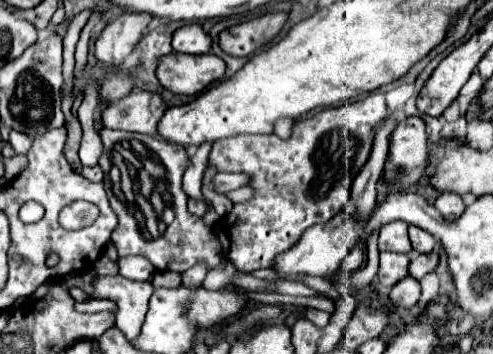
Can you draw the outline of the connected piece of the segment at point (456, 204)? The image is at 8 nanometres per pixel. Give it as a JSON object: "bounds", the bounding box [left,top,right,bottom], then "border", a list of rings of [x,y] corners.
{"bounds":[434,192,466,220],"border":[[[450,192],[440,194],[440,196],[436,198],[434,206],[436,206],[436,210],[438,210],[446,220],[456,220],[456,218],[460,218],[462,212],[464,212],[464,208],[466,208],[464,202],[462,202],[462,198],[460,198],[458,194],[450,194]]]}

